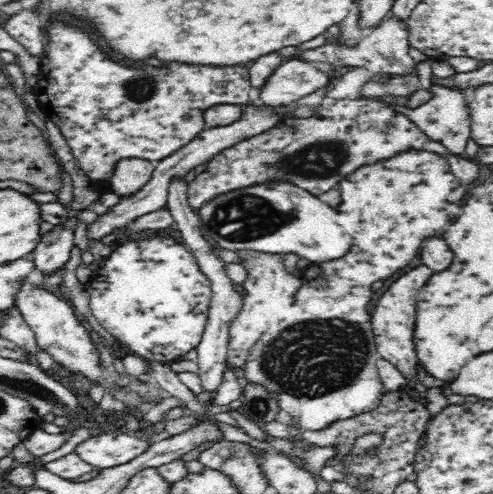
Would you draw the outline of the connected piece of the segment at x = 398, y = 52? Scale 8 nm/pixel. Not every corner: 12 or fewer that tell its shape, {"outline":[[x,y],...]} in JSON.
{"outline":[[391,16],[354,46],[307,49],[306,62],[417,74],[406,20]]}

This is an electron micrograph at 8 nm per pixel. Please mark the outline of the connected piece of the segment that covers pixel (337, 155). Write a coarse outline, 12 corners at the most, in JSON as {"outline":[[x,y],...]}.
{"outline":[[325,96],[215,154],[198,210],[274,180],[318,196],[354,170],[449,150],[394,101]]}

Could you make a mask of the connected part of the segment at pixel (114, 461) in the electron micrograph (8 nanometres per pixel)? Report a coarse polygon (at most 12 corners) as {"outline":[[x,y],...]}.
{"outline":[[134,432],[91,436],[74,451],[95,471],[120,466],[151,442]]}

